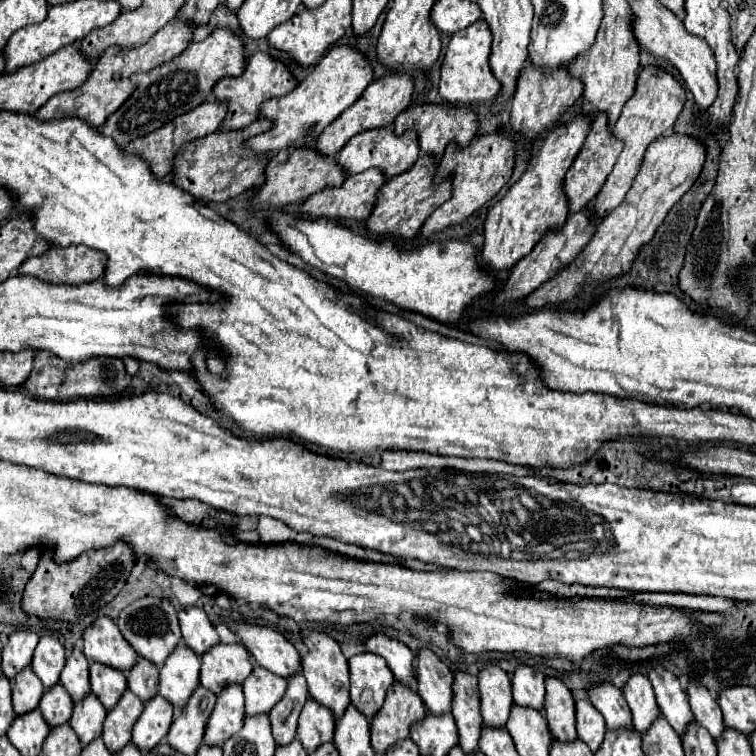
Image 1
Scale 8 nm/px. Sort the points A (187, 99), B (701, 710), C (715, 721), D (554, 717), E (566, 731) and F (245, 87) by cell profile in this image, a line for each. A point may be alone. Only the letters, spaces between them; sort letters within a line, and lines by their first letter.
A
B C
D E
F

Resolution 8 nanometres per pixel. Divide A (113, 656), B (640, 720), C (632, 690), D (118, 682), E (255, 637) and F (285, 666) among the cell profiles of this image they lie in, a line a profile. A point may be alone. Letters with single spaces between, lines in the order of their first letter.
A
B C
D
E F

